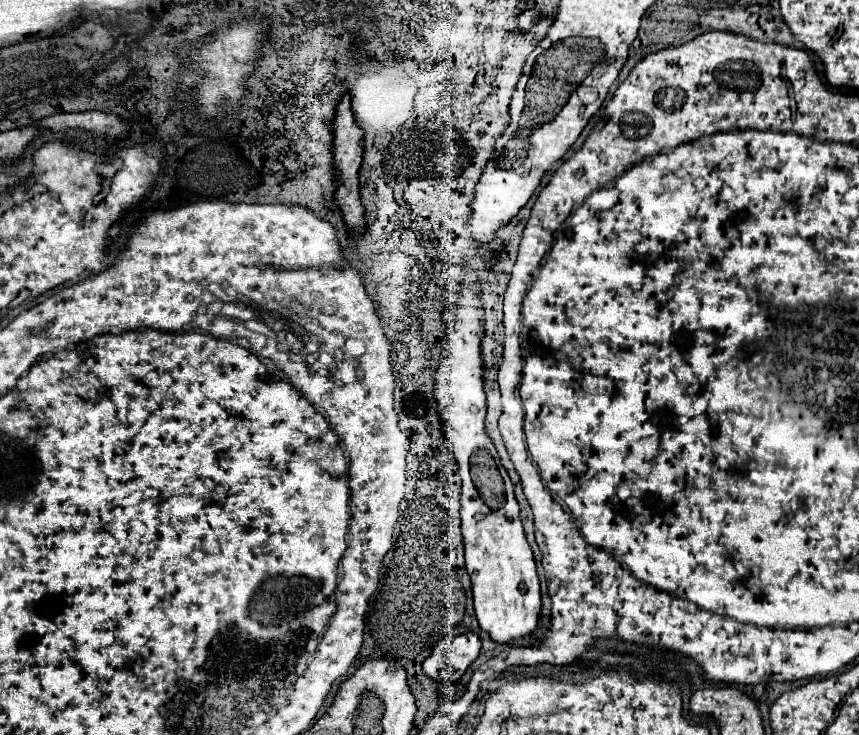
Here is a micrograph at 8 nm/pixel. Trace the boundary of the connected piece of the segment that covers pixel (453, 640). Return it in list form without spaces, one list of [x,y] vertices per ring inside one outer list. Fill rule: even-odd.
[[[473,632],[445,638],[423,662],[423,672],[433,682],[457,682],[461,680],[465,670],[475,662],[479,650],[481,640]]]

